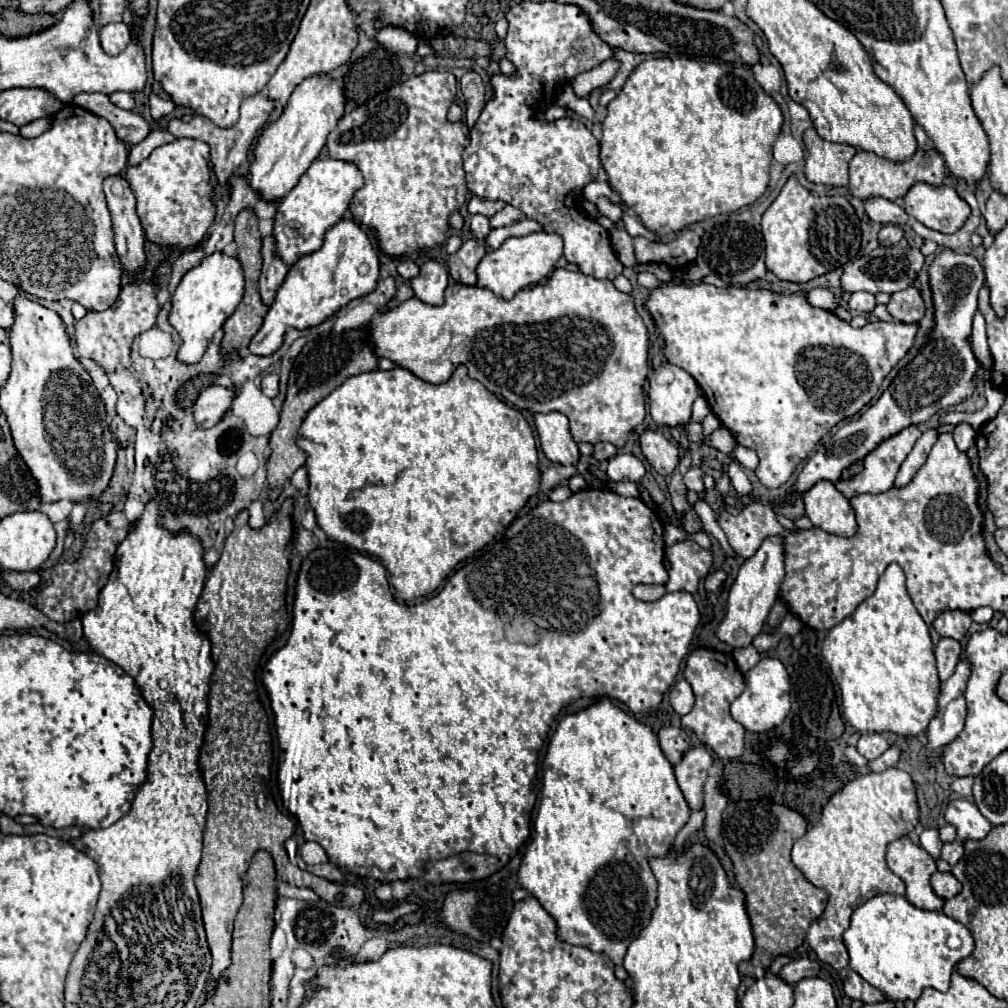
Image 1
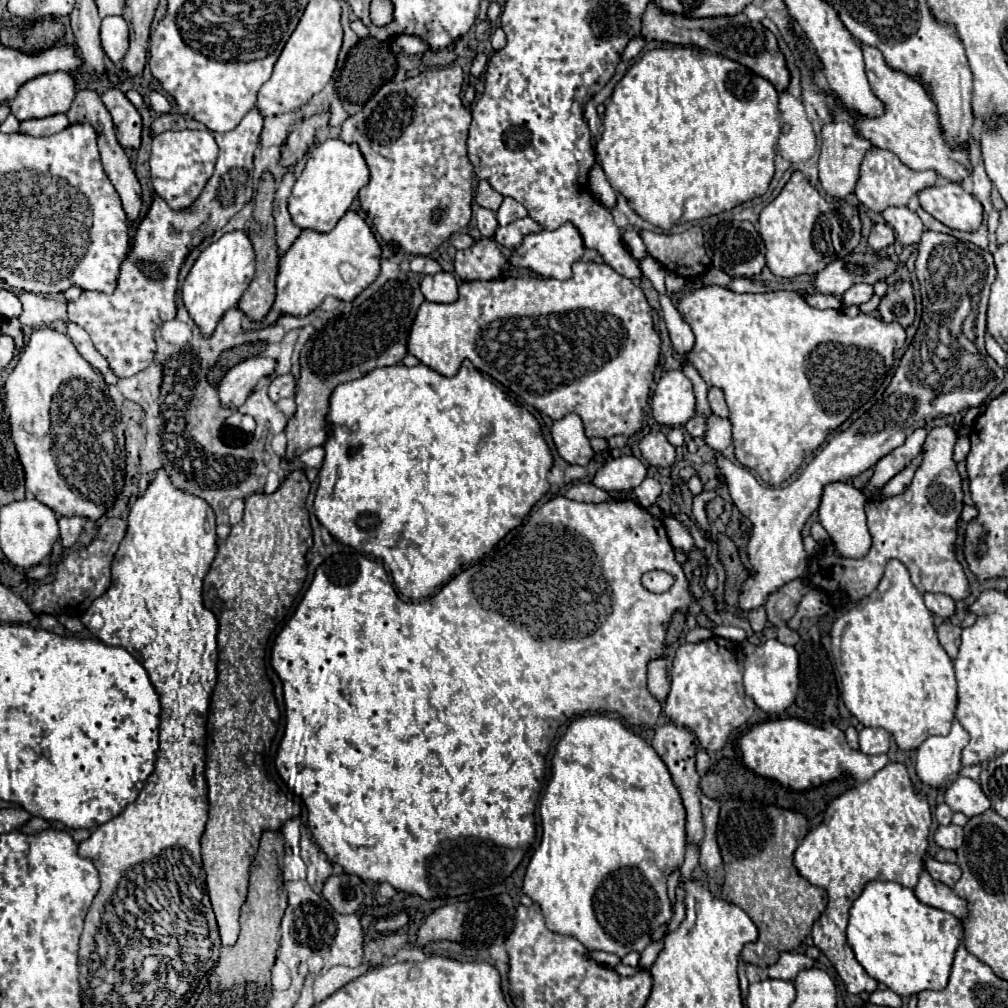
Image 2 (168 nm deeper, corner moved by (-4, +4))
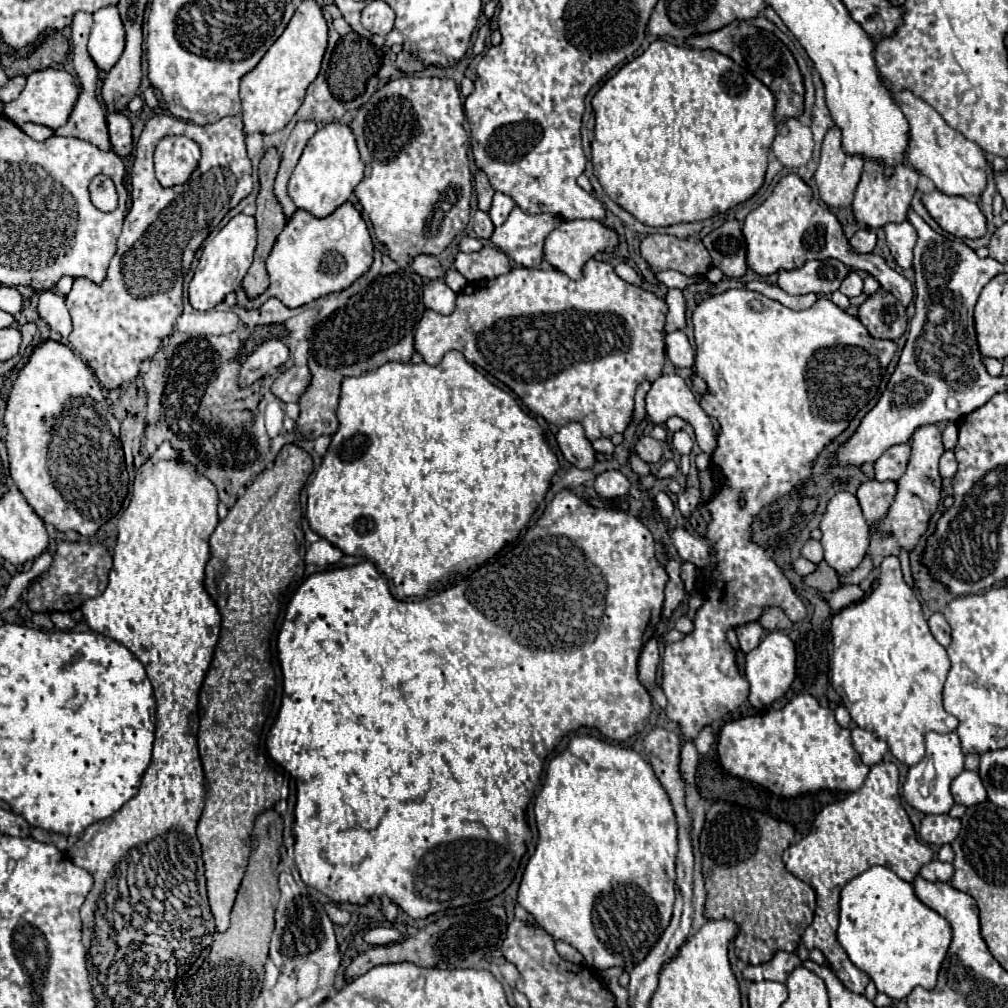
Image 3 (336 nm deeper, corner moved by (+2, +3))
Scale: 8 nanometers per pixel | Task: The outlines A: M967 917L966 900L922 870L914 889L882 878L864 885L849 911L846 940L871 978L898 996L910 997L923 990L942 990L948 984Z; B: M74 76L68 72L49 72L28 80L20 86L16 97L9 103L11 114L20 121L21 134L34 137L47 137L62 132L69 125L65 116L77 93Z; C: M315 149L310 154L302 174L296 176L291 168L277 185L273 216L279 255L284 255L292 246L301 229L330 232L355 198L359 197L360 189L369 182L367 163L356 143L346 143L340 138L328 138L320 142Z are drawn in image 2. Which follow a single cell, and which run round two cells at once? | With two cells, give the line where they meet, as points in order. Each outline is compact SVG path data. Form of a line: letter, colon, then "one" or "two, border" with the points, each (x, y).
A: two, border (914, 889), (914, 894), (922, 902), (948, 911), (962, 923)
B: two, border (64, 115), (56, 113), (46, 117), (26, 118), (20, 121)
C: two, border (297, 176), (291, 187), (287, 209), (291, 219), (301, 228)

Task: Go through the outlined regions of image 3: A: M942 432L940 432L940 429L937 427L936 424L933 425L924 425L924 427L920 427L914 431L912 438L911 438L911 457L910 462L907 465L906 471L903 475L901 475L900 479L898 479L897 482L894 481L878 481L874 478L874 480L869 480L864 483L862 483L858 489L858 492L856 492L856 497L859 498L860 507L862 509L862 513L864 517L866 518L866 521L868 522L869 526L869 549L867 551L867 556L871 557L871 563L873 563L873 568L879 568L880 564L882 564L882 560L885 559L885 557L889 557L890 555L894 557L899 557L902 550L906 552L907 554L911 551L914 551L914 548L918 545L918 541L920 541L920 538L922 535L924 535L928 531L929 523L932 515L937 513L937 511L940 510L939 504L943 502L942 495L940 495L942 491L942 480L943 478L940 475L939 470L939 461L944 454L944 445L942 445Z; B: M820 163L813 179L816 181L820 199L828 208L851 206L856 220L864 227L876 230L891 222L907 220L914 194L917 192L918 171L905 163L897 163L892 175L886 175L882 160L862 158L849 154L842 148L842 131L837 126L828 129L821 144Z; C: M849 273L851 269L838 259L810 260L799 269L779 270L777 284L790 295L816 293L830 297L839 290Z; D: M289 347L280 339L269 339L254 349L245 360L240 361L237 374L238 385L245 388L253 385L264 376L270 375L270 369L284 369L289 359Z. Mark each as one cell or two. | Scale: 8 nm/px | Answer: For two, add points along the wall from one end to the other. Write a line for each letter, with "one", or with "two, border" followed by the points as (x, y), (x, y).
A: two, border (897, 482), (894, 498), (885, 514), (878, 521), (870, 525)
B: two, border (863, 158), (862, 170), (855, 187), (851, 205)
C: one
D: one

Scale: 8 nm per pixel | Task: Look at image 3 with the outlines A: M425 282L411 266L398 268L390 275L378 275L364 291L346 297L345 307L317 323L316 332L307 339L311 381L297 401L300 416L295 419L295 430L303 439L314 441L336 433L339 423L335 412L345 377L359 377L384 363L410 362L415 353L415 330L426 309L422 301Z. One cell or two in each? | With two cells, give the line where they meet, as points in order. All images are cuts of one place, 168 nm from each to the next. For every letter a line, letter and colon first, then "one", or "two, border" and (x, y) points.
A: one

